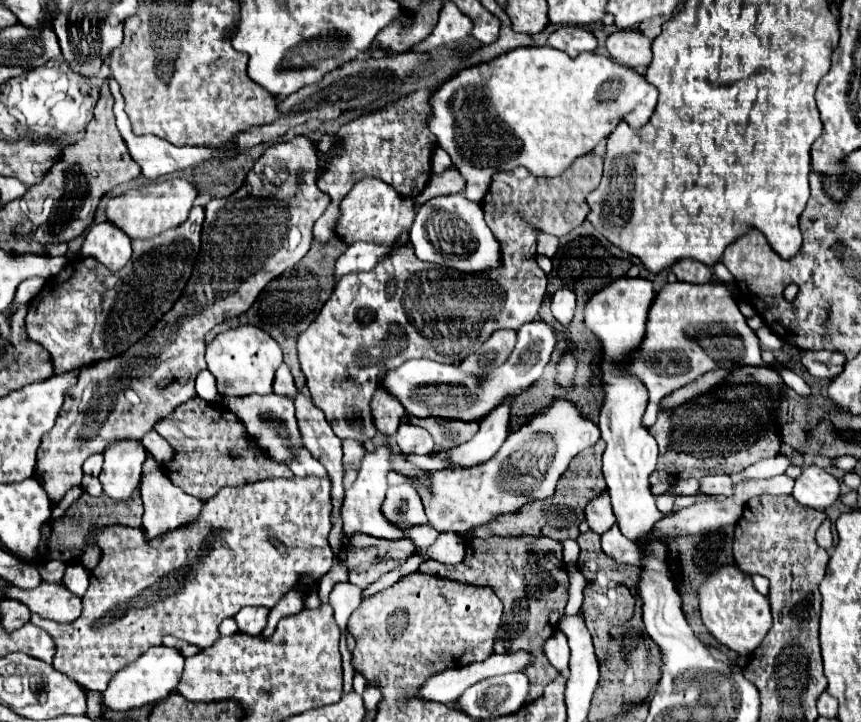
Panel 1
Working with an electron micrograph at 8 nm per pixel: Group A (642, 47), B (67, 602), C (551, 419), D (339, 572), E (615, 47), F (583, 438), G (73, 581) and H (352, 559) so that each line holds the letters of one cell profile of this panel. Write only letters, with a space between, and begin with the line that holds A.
A E
B
C F
D
G
H

